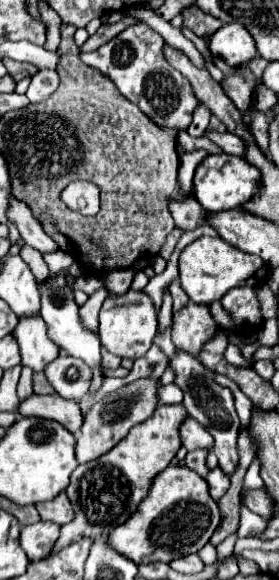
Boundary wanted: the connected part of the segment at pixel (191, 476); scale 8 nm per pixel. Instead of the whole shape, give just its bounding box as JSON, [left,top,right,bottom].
[109,466,221,564]

